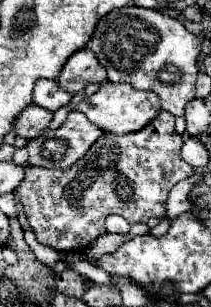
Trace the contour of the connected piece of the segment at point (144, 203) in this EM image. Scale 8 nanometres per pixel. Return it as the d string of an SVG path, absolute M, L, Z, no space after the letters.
M162 110L154 122L150 122L144 130L114 136L104 134L74 166L68 170L48 170L40 166L26 166L26 178L16 188L20 196L20 204L24 214L36 234L40 244L46 244L58 252L80 252L90 242L94 242L100 234L106 234L104 220L110 214L118 214L126 218L130 224L148 222L150 218L164 218L166 216L166 200L172 186L184 178L194 174L194 168L188 166L180 158L182 138L174 128L174 116Z

